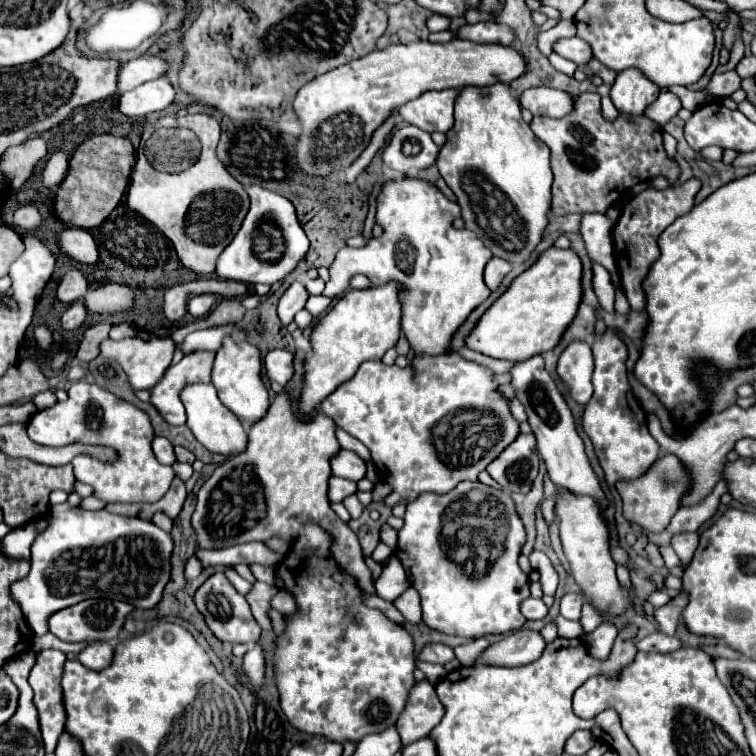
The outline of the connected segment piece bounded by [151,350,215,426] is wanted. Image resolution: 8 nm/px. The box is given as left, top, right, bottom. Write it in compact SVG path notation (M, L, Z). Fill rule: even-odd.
M193 350L185 354L179 364L169 366L161 382L151 388L151 404L169 424L185 424L185 408L179 398L181 390L193 382L209 384L213 360L215 352L211 350Z

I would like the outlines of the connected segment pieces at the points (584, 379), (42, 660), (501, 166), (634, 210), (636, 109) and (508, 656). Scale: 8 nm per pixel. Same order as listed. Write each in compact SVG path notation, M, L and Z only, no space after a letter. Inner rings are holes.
M573 342L565 348L557 364L559 378L571 388L571 396L579 404L587 404L593 396L593 354L587 342Z
M43 650L37 654L37 664L29 674L47 752L55 750L57 738L65 730L65 708L61 702L61 674L65 660L65 654L59 650Z
M507 84L461 88L455 126L437 158L439 174L457 196L465 228L475 232L493 256L513 266L523 264L543 238L553 184L549 148L523 122L517 100Z
M693 178L685 184L669 186L665 190L649 188L649 190L643 190L641 194L634 196L633 200L622 208L621 216L619 216L619 220L613 228L613 246L615 246L617 268L619 268L619 274L621 274L621 288L623 288L629 304L631 304L631 310L637 310L637 312L645 310L643 278L647 278L651 264L659 258L659 246L657 246L659 234L677 216L683 216L693 208L695 194L699 192L701 186L703 186L703 182L699 178Z
M623 70L611 86L609 98L621 116L641 116L659 96L659 86L645 78L639 70Z
M517 630L511 632L505 640L491 644L479 662L489 662L489 664L499 664L499 666L523 666L529 662L535 662L543 650L545 650L547 642L543 640L543 636L539 632L533 630Z

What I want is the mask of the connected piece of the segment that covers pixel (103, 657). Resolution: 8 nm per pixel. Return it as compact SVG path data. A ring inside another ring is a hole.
M93 642L83 652L77 654L77 660L91 670L103 670L113 662L113 644Z

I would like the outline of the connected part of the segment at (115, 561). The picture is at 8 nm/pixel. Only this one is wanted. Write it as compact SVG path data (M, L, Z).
M67 502L55 504L49 512L49 528L31 544L31 570L23 580L13 582L11 598L21 606L27 624L37 634L49 632L47 620L51 614L87 598L117 598L139 608L153 608L161 600L163 588L171 576L171 552L171 534L149 520L119 516L107 510L91 512L85 508L73 508Z

